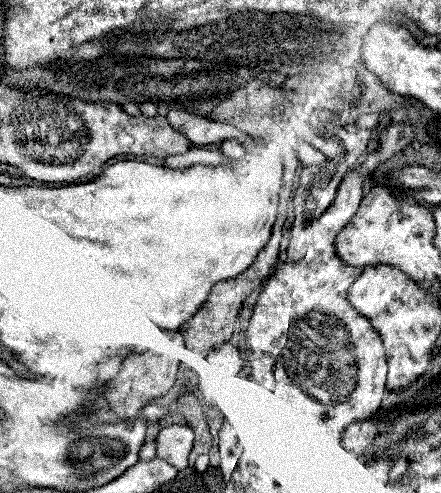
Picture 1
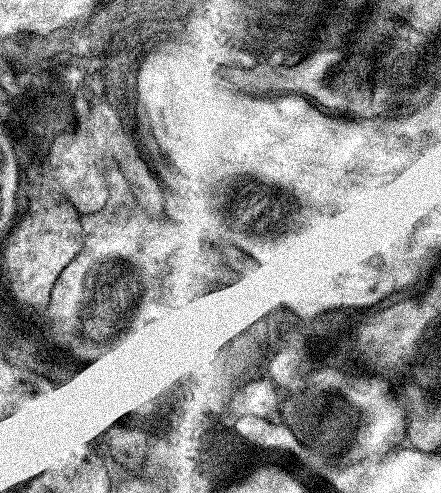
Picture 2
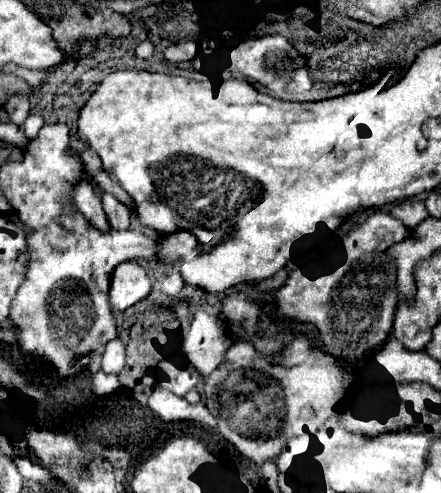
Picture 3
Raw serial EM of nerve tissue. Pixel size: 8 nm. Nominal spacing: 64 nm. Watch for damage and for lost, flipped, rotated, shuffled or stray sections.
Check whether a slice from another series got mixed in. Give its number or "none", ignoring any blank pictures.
none

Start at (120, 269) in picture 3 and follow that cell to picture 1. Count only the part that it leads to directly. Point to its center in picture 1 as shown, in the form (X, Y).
(225, 363)

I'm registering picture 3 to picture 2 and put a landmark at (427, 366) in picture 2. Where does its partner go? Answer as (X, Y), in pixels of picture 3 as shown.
(337, 331)

